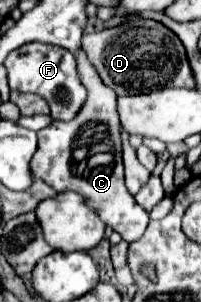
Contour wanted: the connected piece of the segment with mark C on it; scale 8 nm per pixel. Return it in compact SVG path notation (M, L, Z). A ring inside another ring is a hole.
M79 53L79 57L75 59L77 59L79 79L87 89L87 99L71 121L53 121L49 127L37 133L39 147L31 159L31 169L35 177L43 179L57 193L75 191L81 197L85 197L85 203L97 211L101 221L105 221L107 227L117 231L123 237L123 241L131 243L143 235L149 223L149 213L145 213L137 205L137 201L123 183L121 125L117 115L117 95L101 81L93 65L85 59L85 53ZM79 147L89 149L87 159L81 163L73 161L73 151Z

